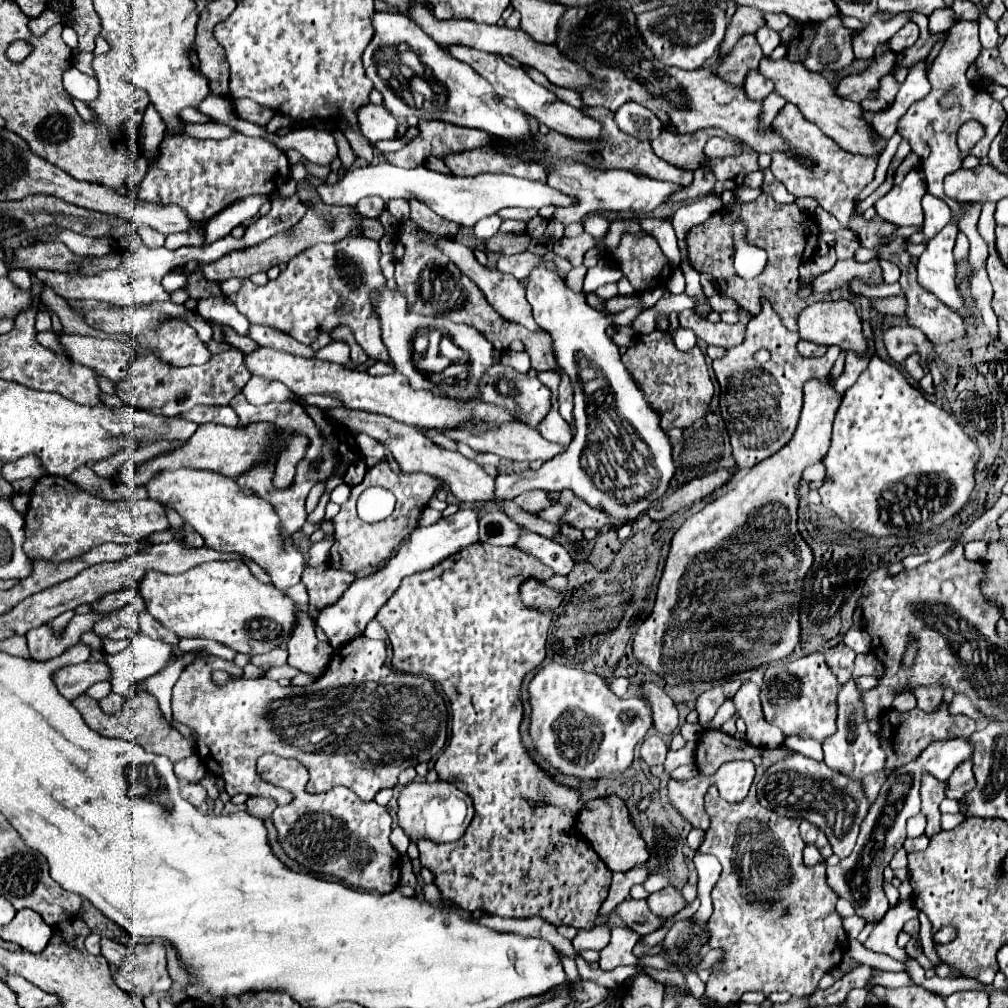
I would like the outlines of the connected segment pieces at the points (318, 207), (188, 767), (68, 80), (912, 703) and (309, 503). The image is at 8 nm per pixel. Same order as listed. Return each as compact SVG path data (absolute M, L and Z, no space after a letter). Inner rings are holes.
M318 202L318 204L314 204L314 206L306 212L306 216L304 216L294 228L290 228L288 232L274 234L272 238L268 238L268 240L264 240L264 242L256 244L256 246L244 248L244 250L232 250L232 252L228 252L228 254L224 254L222 258L218 258L216 262L202 264L202 266L200 266L200 272L202 272L202 276L204 276L206 280L214 280L214 282L224 282L224 280L234 278L234 276L236 276L236 278L246 278L246 276L252 276L252 274L256 274L256 272L266 272L266 270L270 270L272 266L280 266L280 264L290 262L296 254L300 254L302 250L310 248L310 246L316 244L316 242L336 242L336 240L348 236L354 226L362 226L364 236L368 236L368 238L372 236L372 230L374 230L374 228L376 228L376 230L382 228L380 220L366 220L366 218L358 216L352 206L350 206L350 208L338 206L338 208L336 208L336 206L324 206L322 202ZM324 214L332 214L332 216L334 216L334 228L328 228L328 224L324 222Z
M194 754L194 756L188 756L180 762L176 762L174 772L180 778L180 782L184 782L184 784L198 784L200 778L204 778L204 774L206 774L206 766L204 766L204 760L198 754Z
M74 66L64 72L64 88L72 98L78 98L82 102L92 102L98 98L98 82L92 76L82 74Z
M898 694L898 696L892 700L892 710L906 712L906 710L912 710L912 708L916 708L916 698L914 698L914 694Z
M324 482L316 483L314 487L310 490L305 503L307 514L313 512L314 509L317 507L319 499L322 496L324 490L325 490Z

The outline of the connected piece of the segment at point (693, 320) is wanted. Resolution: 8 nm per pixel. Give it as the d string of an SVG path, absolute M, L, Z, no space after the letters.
M684 310L684 312L680 312L680 326L692 328L694 334L698 338L702 338L706 344L722 346L724 350L728 350L728 348L742 344L746 324L750 322L750 316L746 312L738 312L738 318L740 318L738 324L726 324L726 322L712 324L712 322L700 318L694 310Z

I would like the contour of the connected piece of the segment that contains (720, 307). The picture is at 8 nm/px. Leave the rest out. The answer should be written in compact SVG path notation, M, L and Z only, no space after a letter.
M714 296L714 298L708 298L708 304L712 306L712 310L716 310L716 312L726 312L726 310L730 310L730 312L736 312L738 310L738 304L736 302L732 302L730 298L726 298L726 296Z

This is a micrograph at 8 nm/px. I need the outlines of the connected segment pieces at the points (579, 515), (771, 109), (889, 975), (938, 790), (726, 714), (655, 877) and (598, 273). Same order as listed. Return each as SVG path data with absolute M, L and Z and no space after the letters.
M567 489L561 492L558 503L566 507L564 520L578 530L586 530L586 528L602 530L604 526L620 528L626 524L626 522L614 522L604 510L588 506L584 500L576 498L573 492Z
M770 92L770 94L764 98L764 102L762 102L764 114L760 116L760 122L772 122L774 116L784 108L784 104L786 104L786 100L784 100L780 94Z
M878 970L878 972L872 972L872 980L868 982L868 986L864 986L868 992L874 988L874 986L882 986L882 988L898 988L898 986L907 986L912 984L910 976L906 972L884 972L884 970Z
M928 774L924 776L924 782L922 782L920 796L922 796L922 812L928 818L928 826L926 826L926 836L928 838L932 838L934 834L940 832L940 810L938 810L938 804L946 798L944 796L944 784L946 782L936 782L936 778L932 778Z
M726 700L718 709L713 720L709 724L703 726L703 730L720 730L722 725L735 713L734 702L732 702L732 700Z
M650 874L650 878L646 880L646 884L644 884L644 888L652 894L652 892L660 892L660 890L664 890L664 888L668 888L668 886L672 886L670 884L670 880L666 878L666 876L662 876L662 874Z
M600 258L598 264L594 268L590 268L584 278L584 292L588 292L588 294L596 292L596 288L610 284L610 282L618 284L620 278L622 278L622 272L616 266L616 262L610 258Z

